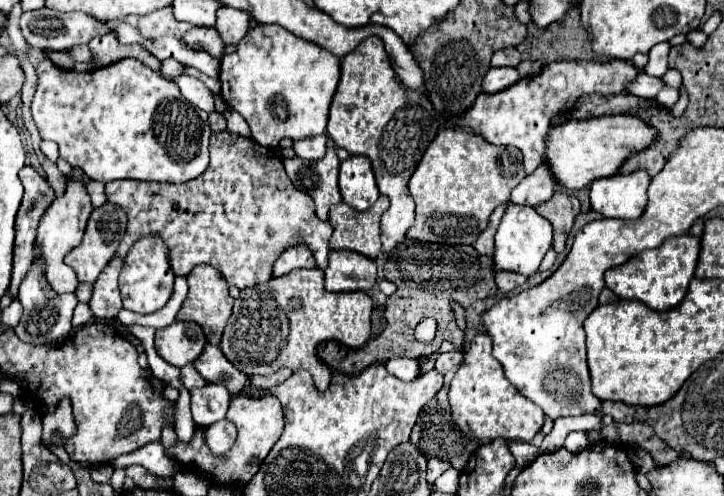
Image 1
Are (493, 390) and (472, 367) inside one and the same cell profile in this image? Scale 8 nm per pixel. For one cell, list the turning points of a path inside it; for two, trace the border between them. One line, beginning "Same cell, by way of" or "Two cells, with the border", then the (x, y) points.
Same cell, by way of (479, 381)

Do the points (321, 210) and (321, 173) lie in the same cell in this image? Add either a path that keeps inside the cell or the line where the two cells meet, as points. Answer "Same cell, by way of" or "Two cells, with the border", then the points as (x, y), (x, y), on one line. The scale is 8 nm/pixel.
Same cell, by way of (325, 192)

